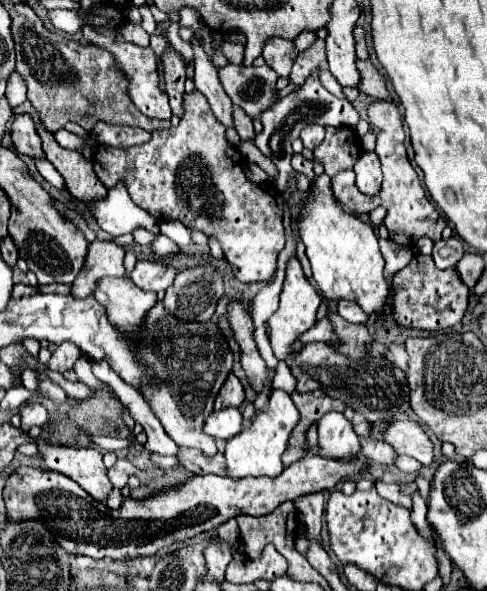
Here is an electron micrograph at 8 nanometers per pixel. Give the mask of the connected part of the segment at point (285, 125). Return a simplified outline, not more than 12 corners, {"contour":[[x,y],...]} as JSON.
{"contour":[[317,66],[259,120],[255,146],[279,168],[275,186],[293,176],[291,142],[321,126],[355,126],[357,110],[333,96]]}

